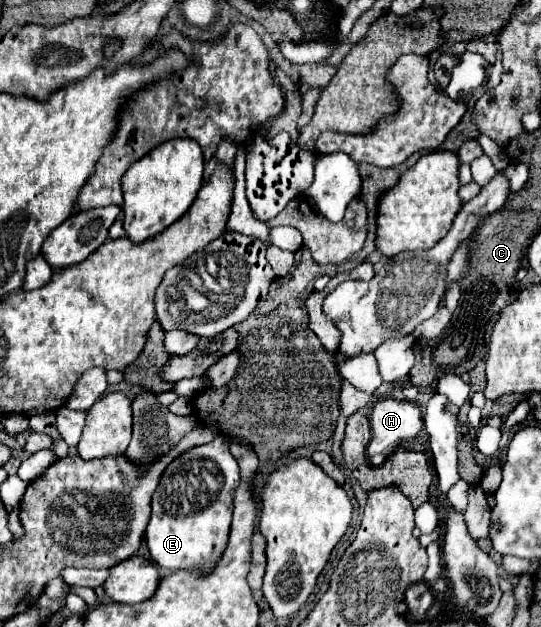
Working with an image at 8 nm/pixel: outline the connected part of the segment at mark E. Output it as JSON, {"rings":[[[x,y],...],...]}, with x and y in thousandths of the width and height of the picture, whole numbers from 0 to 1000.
{"rings":[[[405,695],[375,711],[360,711],[327,727],[305,746],[290,781],[283,785],[283,817],[268,855],[283,896],[309,909],[353,909],[375,915],[390,912],[397,900],[409,893],[412,877],[420,874],[427,820],[431,820],[431,788],[438,772],[442,772],[442,743],[423,721],[423,705],[416,695]]]}

